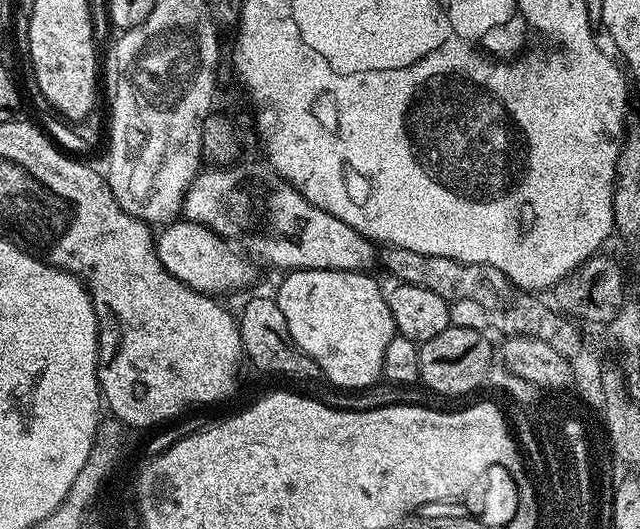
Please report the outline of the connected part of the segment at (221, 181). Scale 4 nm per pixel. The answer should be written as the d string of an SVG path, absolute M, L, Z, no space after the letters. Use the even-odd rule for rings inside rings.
M241 163L209 166L198 171L197 177L189 183L189 189L185 192L184 219L209 228L216 236L220 236L222 240L240 249L246 257L254 261L262 260L263 263L270 264L273 268L285 268L281 270L359 272L368 269L370 267L368 264L372 260L374 263L375 250L373 252L372 243L362 232L355 231L351 226L347 226L347 222L307 202L307 198L303 198L303 194L295 190L295 186L291 186L291 182L284 180L268 163Z

